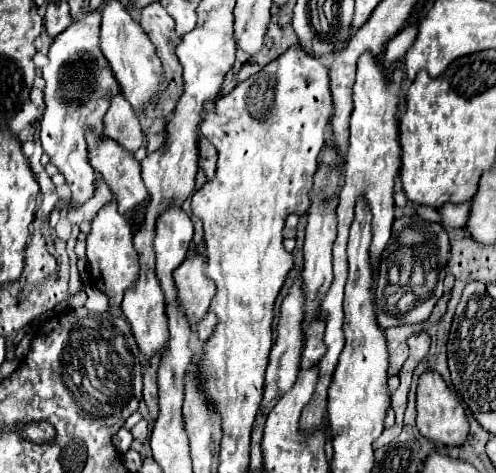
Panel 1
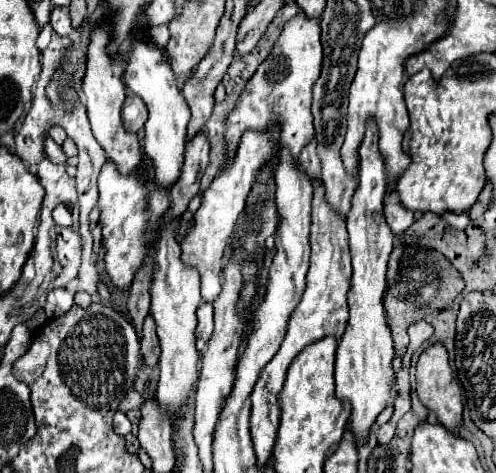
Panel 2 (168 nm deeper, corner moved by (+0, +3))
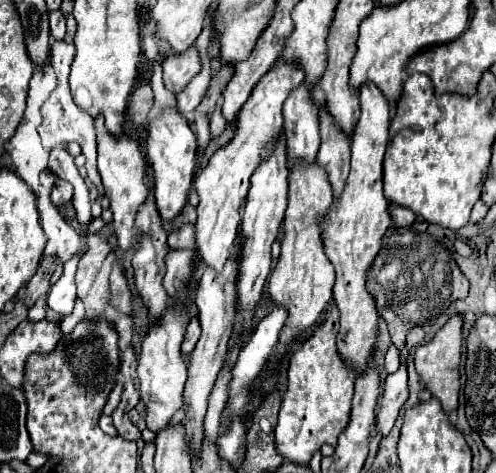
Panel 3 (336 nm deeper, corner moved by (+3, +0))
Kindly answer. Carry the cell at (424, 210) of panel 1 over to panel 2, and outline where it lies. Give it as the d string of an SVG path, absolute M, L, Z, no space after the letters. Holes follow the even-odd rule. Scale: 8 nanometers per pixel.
M466 212L456 214L456 213L445 213L441 216L450 226L458 230L465 229L471 222L469 215Z

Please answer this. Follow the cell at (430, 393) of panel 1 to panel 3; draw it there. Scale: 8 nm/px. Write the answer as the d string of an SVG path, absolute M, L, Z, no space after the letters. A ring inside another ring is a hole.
M451 316L449 322L433 336L431 342L415 348L415 370L425 384L425 388L431 392L433 398L437 398L447 414L457 410L457 398L459 398L459 360L461 360L461 318Z

